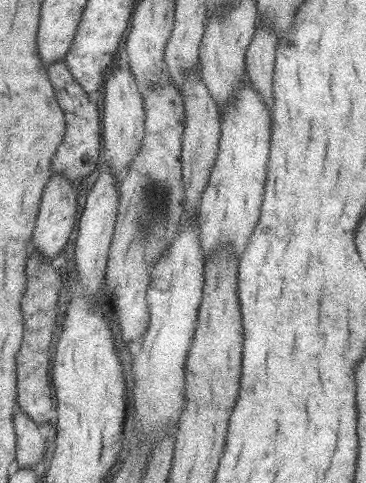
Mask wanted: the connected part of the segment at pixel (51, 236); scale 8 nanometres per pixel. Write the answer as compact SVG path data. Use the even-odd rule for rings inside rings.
M53 173L43 196L44 206L36 228L36 244L45 257L53 259L62 254L64 246L76 228L78 190L66 175Z

